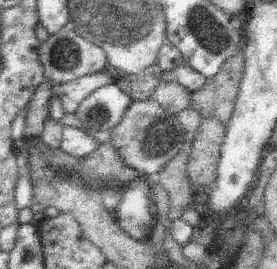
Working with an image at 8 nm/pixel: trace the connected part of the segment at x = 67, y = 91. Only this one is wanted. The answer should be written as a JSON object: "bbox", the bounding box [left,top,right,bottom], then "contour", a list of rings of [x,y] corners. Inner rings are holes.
{"bbox":[57,71,115,114],"contour":[[[102,71],[60,84],[57,86],[57,93],[60,97],[60,103],[62,104],[64,114],[74,114],[88,95],[91,95],[101,86],[112,83],[115,83],[114,79],[110,77],[108,73]]]}

